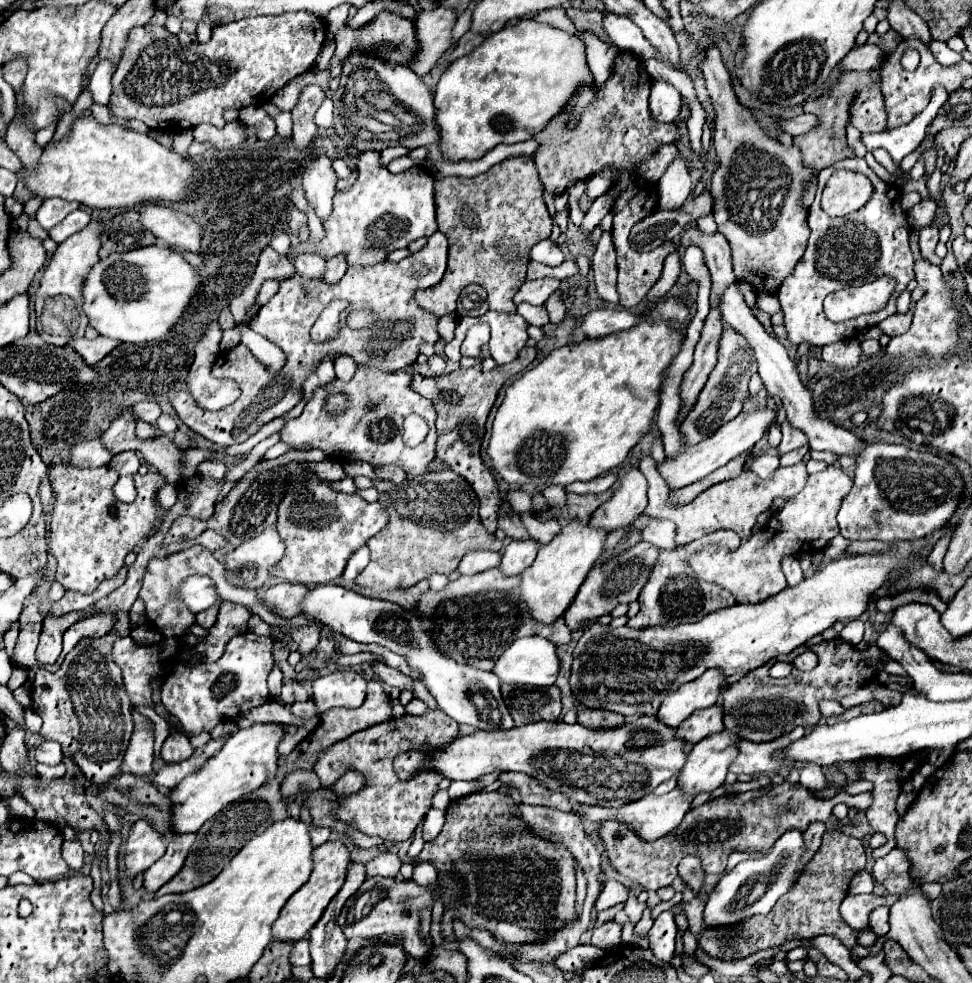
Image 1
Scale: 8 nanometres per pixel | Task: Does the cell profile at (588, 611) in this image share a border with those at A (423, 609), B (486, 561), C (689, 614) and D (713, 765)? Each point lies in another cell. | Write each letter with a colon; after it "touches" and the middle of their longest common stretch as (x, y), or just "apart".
A: touches (566, 625)
B: apart
C: touches (648, 575)
D: apart

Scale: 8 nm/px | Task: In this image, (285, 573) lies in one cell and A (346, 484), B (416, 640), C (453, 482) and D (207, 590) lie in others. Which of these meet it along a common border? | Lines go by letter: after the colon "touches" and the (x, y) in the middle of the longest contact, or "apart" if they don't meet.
A: touches (340, 491)
B: touches (324, 583)
C: touches (385, 524)
D: apart

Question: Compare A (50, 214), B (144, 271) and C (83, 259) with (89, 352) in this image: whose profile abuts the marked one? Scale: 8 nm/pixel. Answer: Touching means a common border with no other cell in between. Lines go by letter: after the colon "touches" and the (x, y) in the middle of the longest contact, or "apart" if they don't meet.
A: apart
B: touches (110, 337)
C: touches (74, 338)

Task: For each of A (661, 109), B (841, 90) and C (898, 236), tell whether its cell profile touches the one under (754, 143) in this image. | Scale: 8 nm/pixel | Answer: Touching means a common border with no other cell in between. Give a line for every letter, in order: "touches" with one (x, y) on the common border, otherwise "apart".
A: apart
B: touches (801, 159)
C: touches (803, 252)

